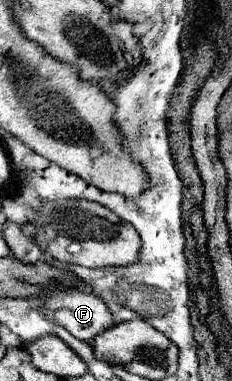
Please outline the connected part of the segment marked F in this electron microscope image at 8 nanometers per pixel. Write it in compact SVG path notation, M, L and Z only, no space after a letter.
M69 288L49 292L47 298L41 298L41 304L51 320L63 324L73 336L87 342L115 326L115 318L107 304L83 290Z

